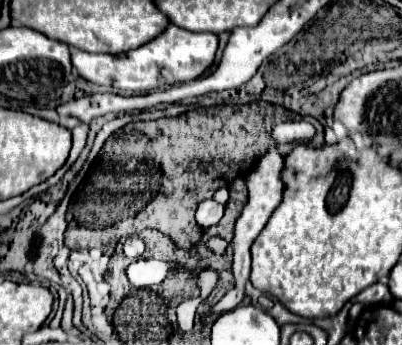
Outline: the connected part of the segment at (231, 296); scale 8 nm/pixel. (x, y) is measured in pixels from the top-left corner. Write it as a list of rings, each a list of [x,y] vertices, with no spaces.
[[[273,145],[256,163],[253,169],[257,169],[257,171],[253,171],[253,173],[249,173],[245,177],[245,183],[247,183],[247,189],[249,189],[249,201],[243,207],[243,213],[241,213],[241,217],[235,223],[235,235],[233,235],[233,241],[231,241],[231,247],[233,248],[232,273],[235,279],[235,286],[218,303],[213,305],[205,315],[223,313],[234,309],[244,299],[244,287],[249,281],[251,273],[251,245],[253,245],[255,237],[261,233],[261,229],[265,227],[265,223],[269,221],[269,217],[275,211],[275,207],[283,199],[283,183],[281,183],[281,177],[279,177],[279,169],[283,169],[283,167],[283,157],[279,154],[277,146]]]

